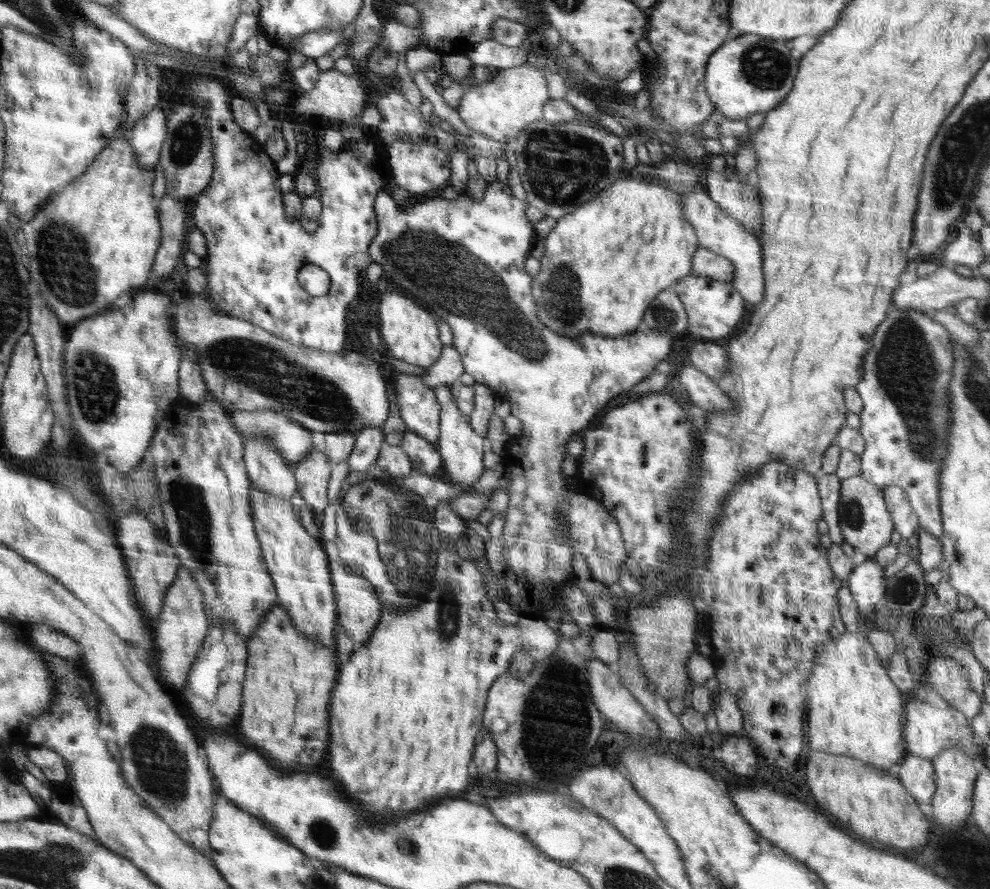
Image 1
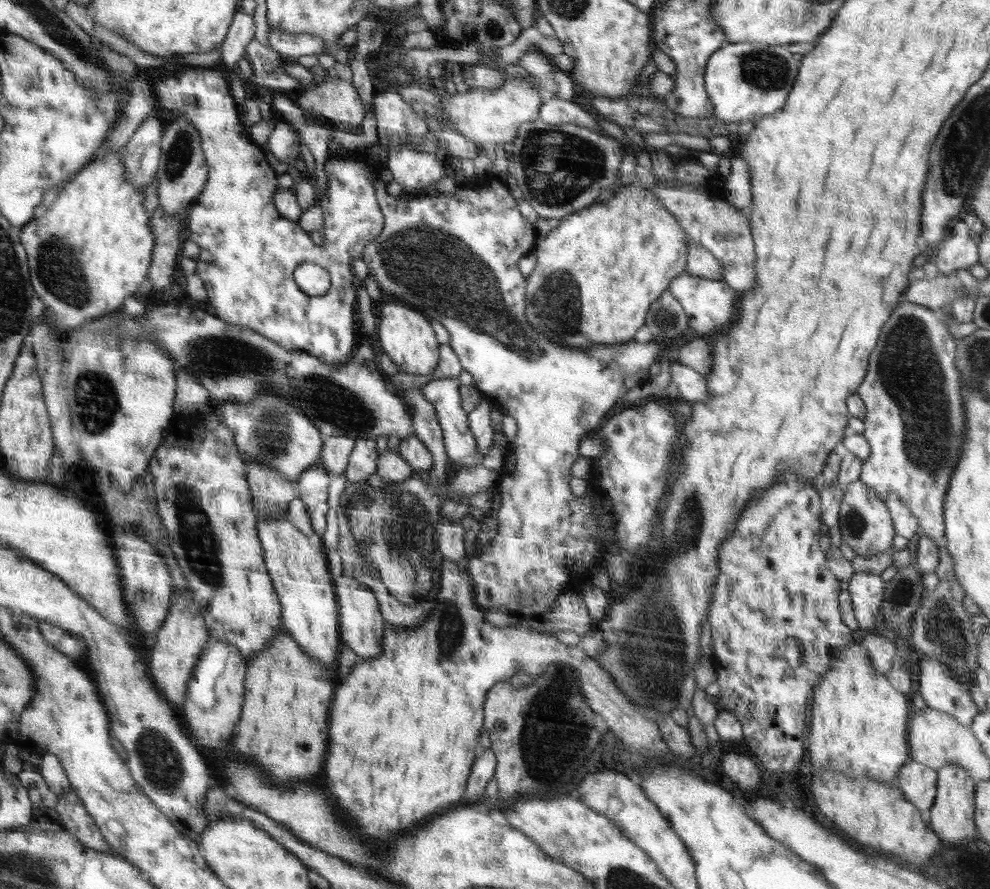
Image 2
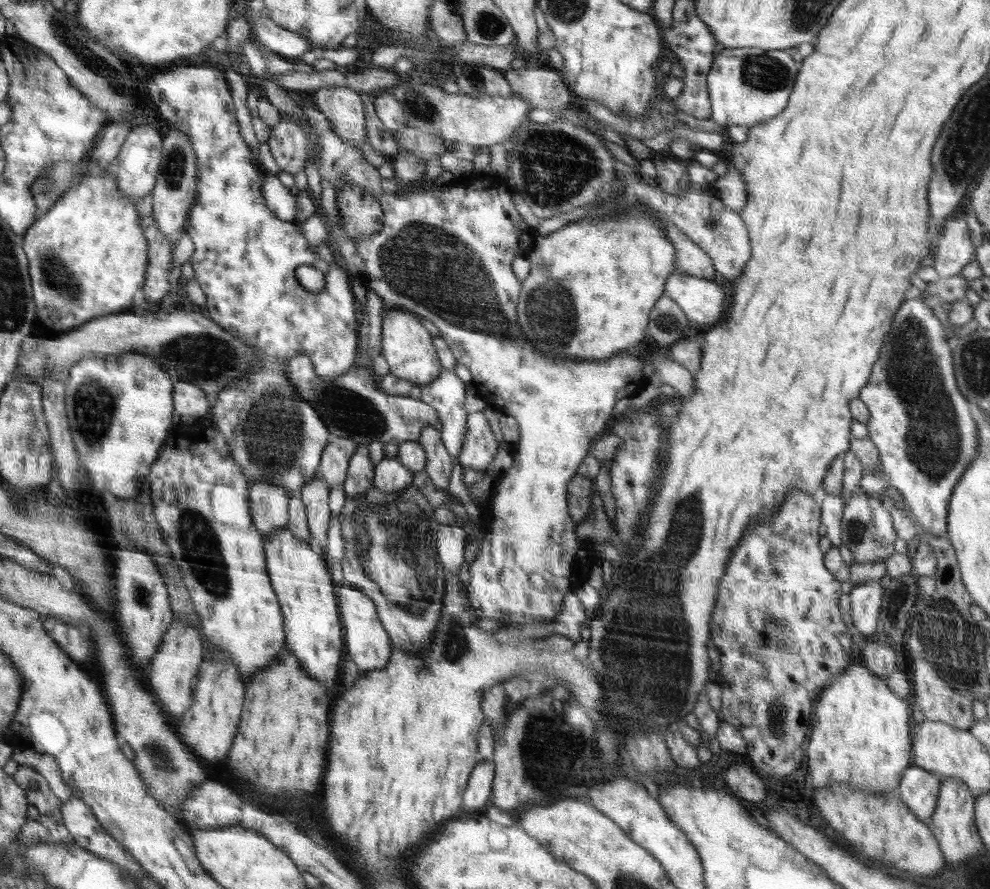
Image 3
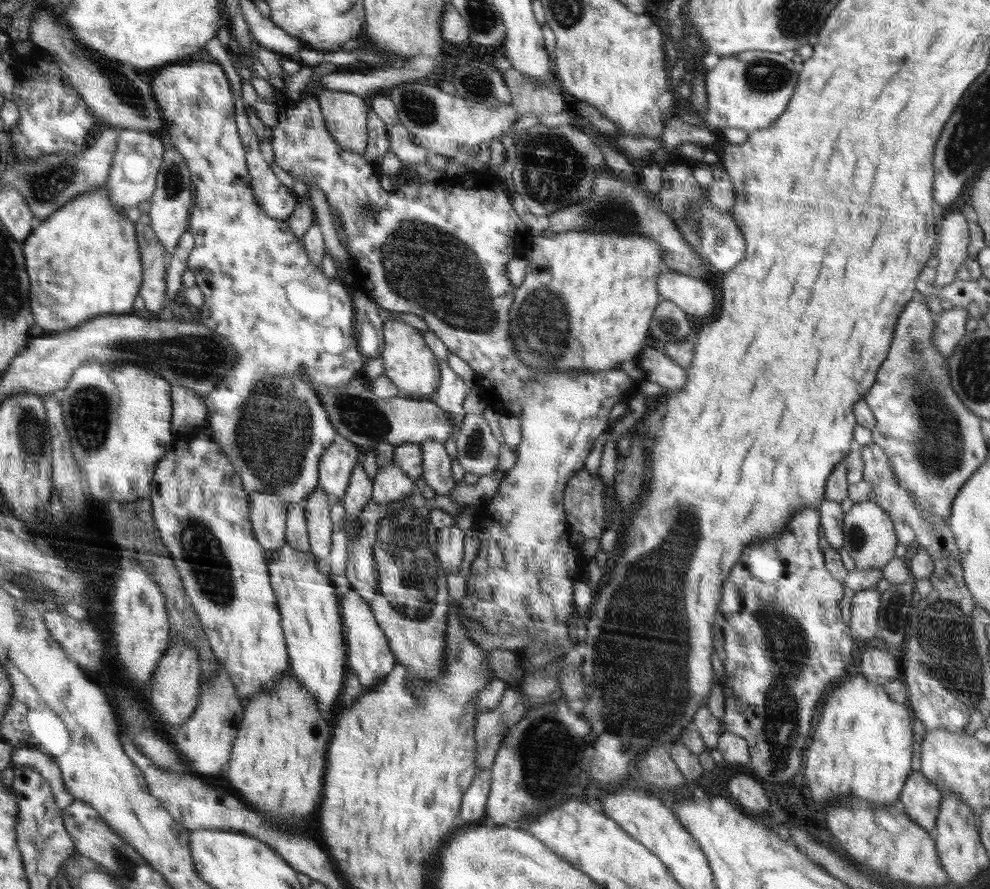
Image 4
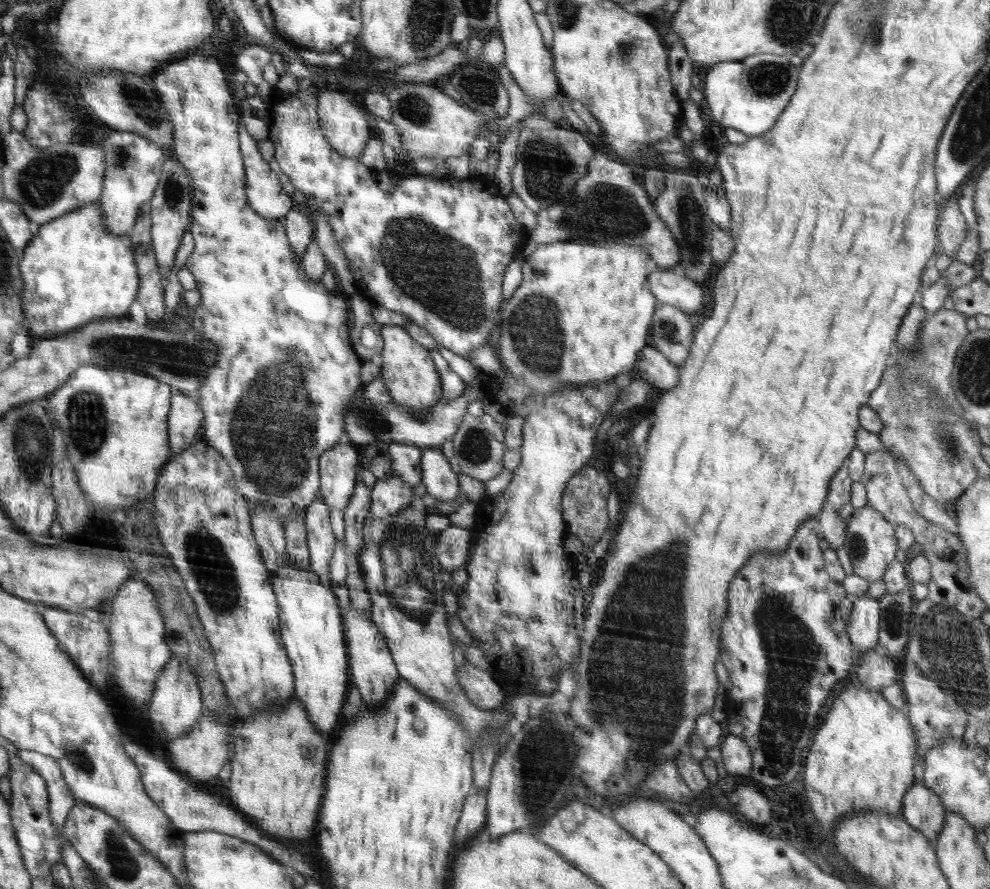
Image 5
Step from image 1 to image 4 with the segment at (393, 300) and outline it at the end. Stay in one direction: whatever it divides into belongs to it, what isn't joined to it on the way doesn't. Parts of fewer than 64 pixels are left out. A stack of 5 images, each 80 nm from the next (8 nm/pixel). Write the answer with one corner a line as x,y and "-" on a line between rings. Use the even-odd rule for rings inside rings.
396,320
383,321
383,352
381,359
384,363
384,376
387,376
399,390
399,396
408,397
411,399
428,399
429,396
438,388
440,384
440,363
436,355
431,351
429,346
426,346
426,341
423,339
421,330
412,327
404,322

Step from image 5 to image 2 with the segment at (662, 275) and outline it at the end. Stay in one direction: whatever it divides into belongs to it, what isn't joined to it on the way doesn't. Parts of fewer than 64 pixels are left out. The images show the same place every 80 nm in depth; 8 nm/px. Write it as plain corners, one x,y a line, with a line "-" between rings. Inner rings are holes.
684,272
670,282
668,292
678,300
687,314
690,328
700,336
703,334
715,334
716,336
734,321
739,293
730,288
724,280
710,280

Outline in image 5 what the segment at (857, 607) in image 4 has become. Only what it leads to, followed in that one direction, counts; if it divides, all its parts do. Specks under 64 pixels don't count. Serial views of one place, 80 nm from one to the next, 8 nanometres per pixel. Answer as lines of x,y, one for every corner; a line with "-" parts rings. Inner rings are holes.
865,594
854,601
847,624
848,638
861,654
879,651
879,602

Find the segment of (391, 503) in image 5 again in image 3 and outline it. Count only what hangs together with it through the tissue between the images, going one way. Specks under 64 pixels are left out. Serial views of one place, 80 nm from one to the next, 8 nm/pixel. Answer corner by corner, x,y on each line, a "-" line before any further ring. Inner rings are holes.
384,457
375,466
373,484
381,493
398,493
412,484
412,479
413,474
397,458

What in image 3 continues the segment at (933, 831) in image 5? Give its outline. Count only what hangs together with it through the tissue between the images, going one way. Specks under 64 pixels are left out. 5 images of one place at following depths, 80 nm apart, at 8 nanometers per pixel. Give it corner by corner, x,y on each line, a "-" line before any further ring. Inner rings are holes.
911,764
899,784
900,800
926,824
936,808
941,783
935,773

